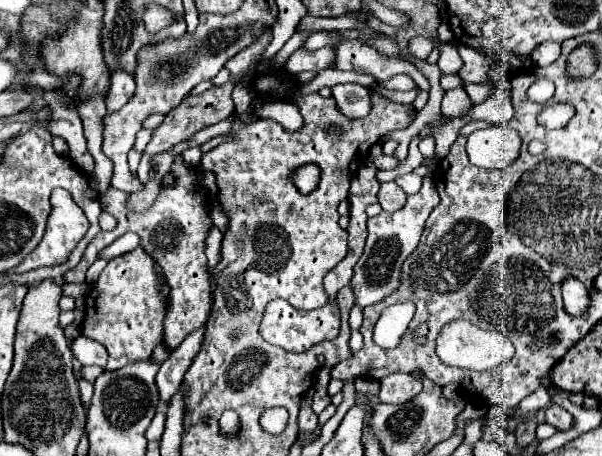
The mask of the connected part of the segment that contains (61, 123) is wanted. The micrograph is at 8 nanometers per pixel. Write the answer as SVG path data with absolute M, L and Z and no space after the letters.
M47 92L45 94L45 100L47 104L55 110L51 116L51 134L53 136L61 136L67 140L69 144L69 150L71 150L71 160L77 162L79 166L83 166L83 170L87 174L91 174L93 170L93 158L91 154L87 152L87 140L83 136L83 126L81 126L81 118L77 112L73 110L65 110L61 106L61 96L55 94L55 92Z

